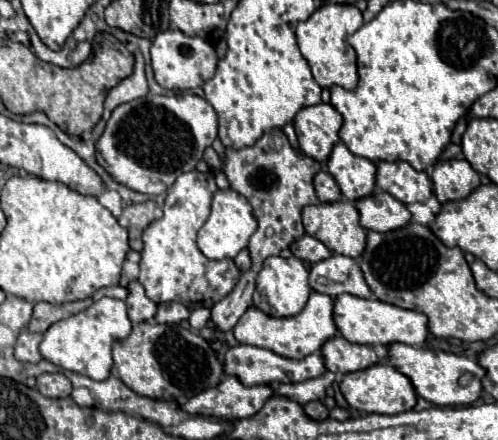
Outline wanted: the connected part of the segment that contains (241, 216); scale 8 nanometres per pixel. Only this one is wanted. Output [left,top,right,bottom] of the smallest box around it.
[198,189,258,259]

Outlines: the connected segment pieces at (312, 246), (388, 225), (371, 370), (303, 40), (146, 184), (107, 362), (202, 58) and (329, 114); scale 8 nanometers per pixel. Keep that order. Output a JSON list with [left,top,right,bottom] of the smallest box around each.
[[290,235,332,263],[354,189,412,233],[340,363,416,415],[296,3,362,89],[96,93,218,195],[40,297,132,381],[150,29,216,91],[294,103,342,163]]

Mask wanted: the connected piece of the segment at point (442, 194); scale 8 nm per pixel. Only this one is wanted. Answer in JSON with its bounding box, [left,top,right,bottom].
[430,159,480,203]

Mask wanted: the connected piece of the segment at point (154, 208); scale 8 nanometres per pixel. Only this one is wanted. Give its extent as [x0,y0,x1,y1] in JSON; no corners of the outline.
[120,201,162,251]

